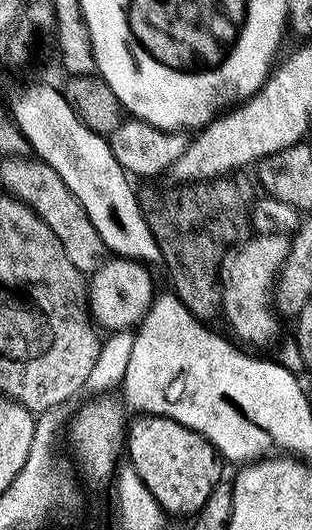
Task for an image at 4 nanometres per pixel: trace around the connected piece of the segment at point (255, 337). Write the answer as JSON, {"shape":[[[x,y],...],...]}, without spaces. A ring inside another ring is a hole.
{"shape":[[[257,234],[255,237],[245,239],[242,244],[245,259],[240,256],[241,248],[234,246],[228,250],[226,257],[222,260],[220,265],[220,274],[223,276],[222,315],[228,318],[228,323],[232,326],[233,331],[231,334],[241,344],[264,345],[279,333],[279,321],[281,322],[281,320],[278,318],[277,312],[270,306],[270,290],[274,285],[274,276],[279,274],[280,267],[286,261],[288,250],[291,247],[292,241],[287,234]]]}

